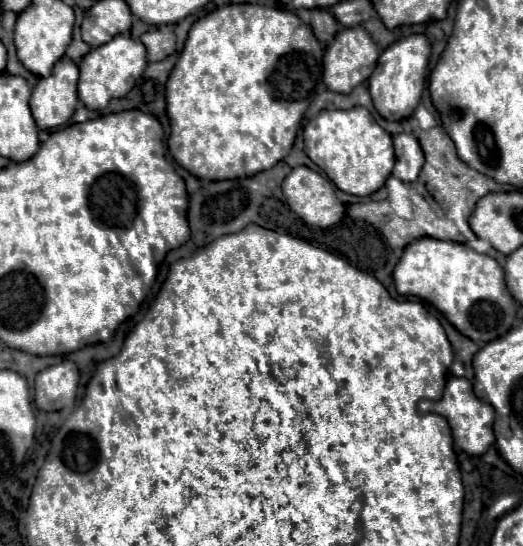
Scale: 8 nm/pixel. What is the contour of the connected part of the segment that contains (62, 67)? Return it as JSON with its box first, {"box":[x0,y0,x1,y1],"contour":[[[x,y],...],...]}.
{"box":[29,58,79,130],"contour":[[[61,58],[51,76],[41,78],[33,88],[29,106],[41,130],[63,126],[71,120],[77,106],[79,68],[69,58]]]}

